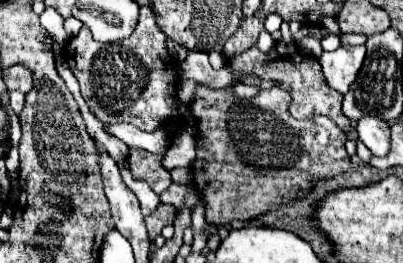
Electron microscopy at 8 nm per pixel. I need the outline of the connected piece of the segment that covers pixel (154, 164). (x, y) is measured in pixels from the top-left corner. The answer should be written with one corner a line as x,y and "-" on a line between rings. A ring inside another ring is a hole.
132,148
130,156
128,156
128,166
130,172
136,180
144,180
148,182
148,186
160,196
170,184
170,172
162,166
164,154
150,154
142,148

